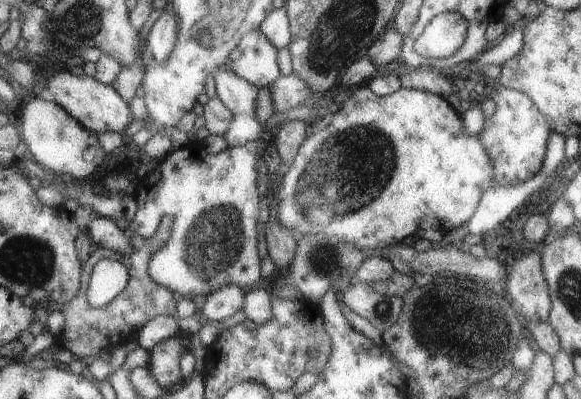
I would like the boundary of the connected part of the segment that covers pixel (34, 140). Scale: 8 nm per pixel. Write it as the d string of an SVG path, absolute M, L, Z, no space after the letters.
M36 94L31 99L26 100L26 105L22 107L22 113L19 117L20 126L17 127L21 143L26 147L31 155L31 159L36 161L42 169L46 167L48 172L55 175L69 175L70 179L88 177L96 171L96 167L100 165L105 153L100 147L97 135L83 128L73 117L70 117L59 105L52 103L42 95Z

